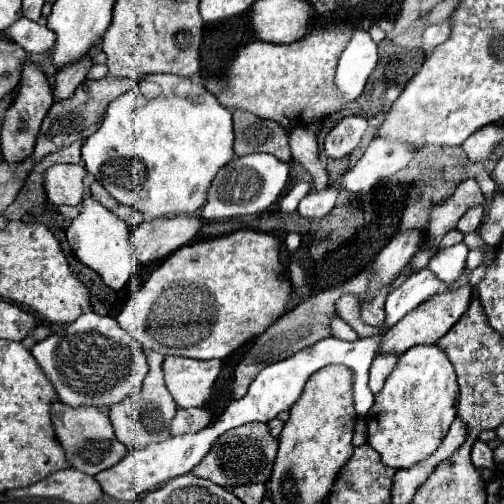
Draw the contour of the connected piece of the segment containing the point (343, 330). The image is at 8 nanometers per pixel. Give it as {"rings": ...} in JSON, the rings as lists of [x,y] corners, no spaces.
{"rings":[[[338,315],[332,317],[330,329],[332,329],[332,337],[336,337],[336,339],[344,339],[344,341],[354,341],[354,339],[358,339],[356,331],[354,331],[346,321],[342,321]]]}

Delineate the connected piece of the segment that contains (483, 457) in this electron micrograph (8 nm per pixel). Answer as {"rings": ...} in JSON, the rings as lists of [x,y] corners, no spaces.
{"rings":[[[476,441],[472,445],[472,463],[476,467],[494,467],[494,453],[492,453],[492,447],[488,443],[482,443],[482,441]]]}

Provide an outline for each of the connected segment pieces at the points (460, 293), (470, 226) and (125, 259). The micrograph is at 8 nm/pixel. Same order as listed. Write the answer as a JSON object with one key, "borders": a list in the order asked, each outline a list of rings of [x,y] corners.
{"borders":[[[[464,285],[464,287],[458,287],[454,291],[446,291],[446,293],[430,297],[428,301],[424,301],[420,307],[410,311],[408,317],[398,321],[386,333],[386,337],[384,337],[382,345],[380,345],[380,353],[382,355],[384,353],[404,353],[404,351],[408,351],[414,345],[434,345],[464,315],[464,311],[468,309],[468,303],[470,303],[470,295],[472,295],[472,287]]],[[[476,205],[476,207],[470,207],[466,213],[464,213],[464,217],[458,221],[458,231],[462,231],[462,233],[472,233],[472,231],[476,231],[480,226],[480,219],[482,219],[482,207],[480,205]]],[[[86,191],[80,203],[78,217],[72,219],[66,229],[66,239],[76,257],[86,267],[94,269],[110,289],[122,289],[138,269],[136,255],[132,253],[132,247],[128,243],[128,233],[128,225],[120,221],[120,217],[116,217],[104,205],[100,205],[100,201],[96,201],[90,191]]]]}

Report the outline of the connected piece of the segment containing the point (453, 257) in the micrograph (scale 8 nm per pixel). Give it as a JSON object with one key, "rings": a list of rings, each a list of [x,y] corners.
{"rings":[[[464,243],[438,249],[436,255],[430,259],[428,269],[434,271],[434,273],[438,275],[438,279],[444,279],[444,281],[450,283],[454,277],[456,277],[456,279],[460,277],[458,273],[464,269],[466,253],[468,253],[468,249],[466,249]]]}

